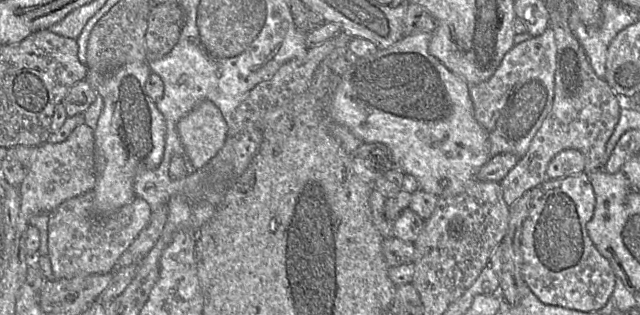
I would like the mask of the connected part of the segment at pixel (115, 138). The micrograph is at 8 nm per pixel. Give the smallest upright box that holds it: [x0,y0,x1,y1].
[85,61,166,214]

